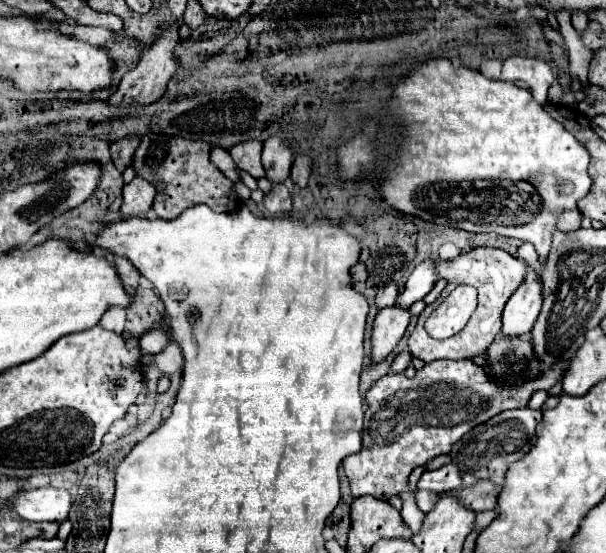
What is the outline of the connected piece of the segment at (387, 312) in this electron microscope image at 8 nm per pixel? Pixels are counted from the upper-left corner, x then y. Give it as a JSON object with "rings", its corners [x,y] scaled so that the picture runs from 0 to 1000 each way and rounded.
{"rings":[[[653,552],[627,562],[617,577],[614,591],[614,660],[630,656],[657,617],[667,609],[667,599],[677,584],[677,566],[667,559],[653,559]]]}

